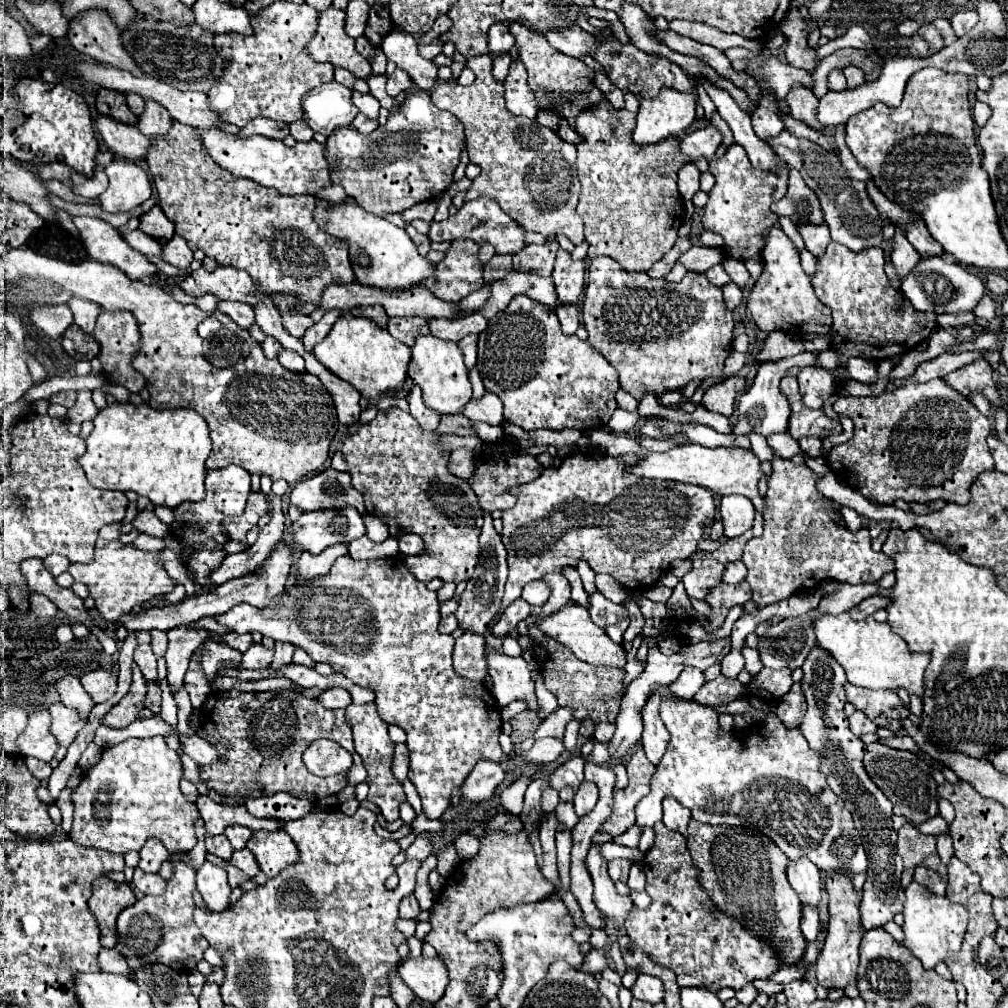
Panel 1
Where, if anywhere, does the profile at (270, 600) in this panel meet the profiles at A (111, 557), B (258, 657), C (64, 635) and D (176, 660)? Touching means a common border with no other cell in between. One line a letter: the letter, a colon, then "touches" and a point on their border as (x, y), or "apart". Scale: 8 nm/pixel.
A: touches (123, 616)
B: apart
C: apart
D: touches (177, 626)

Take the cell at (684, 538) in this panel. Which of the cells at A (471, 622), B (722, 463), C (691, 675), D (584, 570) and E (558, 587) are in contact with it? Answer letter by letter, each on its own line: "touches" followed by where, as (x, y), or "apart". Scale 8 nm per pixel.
A: touches (506, 579)
B: touches (668, 480)
C: apart
D: touches (587, 563)
E: touches (550, 573)

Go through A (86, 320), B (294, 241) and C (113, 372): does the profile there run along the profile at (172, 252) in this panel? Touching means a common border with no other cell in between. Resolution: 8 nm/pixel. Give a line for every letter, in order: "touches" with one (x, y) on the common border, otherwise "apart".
A: apart
B: touches (186, 241)
C: apart

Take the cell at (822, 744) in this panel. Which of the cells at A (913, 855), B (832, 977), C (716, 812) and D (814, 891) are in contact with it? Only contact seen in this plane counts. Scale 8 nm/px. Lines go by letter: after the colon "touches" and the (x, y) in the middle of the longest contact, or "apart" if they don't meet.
A: touches (897, 852)
B: touches (859, 915)
C: touches (837, 795)
D: apart

